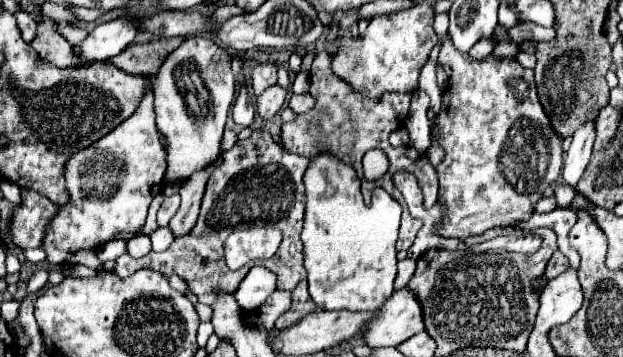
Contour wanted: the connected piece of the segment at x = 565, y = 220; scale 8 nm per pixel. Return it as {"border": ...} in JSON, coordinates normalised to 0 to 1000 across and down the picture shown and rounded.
{"border":[[[896,580],[896,585],[883,591],[880,602],[857,602],[851,619],[838,619],[838,625],[828,625],[822,636],[835,641],[835,647],[857,647],[860,636],[886,641],[896,658],[896,697],[915,725],[915,742],[921,754],[928,754],[931,714],[912,681],[912,647],[921,636],[921,625],[925,625],[925,591]]]}

